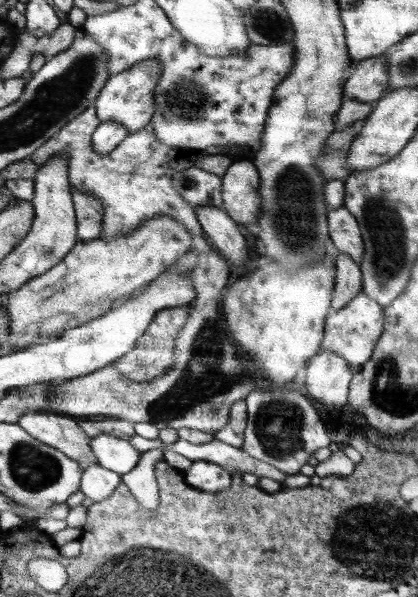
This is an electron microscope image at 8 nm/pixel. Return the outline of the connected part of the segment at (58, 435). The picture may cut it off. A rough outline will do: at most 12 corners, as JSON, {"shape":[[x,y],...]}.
{"shape":[[23,415],[31,437],[74,459],[83,472],[98,461],[79,417]]}

